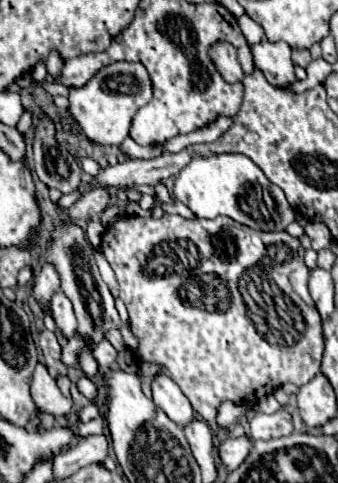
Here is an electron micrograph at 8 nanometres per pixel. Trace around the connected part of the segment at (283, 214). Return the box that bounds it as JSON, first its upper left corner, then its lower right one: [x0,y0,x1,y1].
[172,154,296,230]

